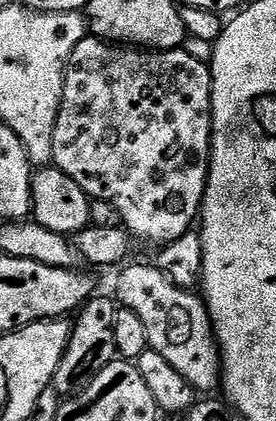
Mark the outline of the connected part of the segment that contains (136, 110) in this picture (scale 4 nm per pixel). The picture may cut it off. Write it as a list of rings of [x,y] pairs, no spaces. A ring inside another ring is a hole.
[[[85,35],[74,47],[67,65],[64,67],[64,90],[60,100],[58,119],[54,123],[54,151],[52,160],[55,168],[61,169],[89,198],[97,202],[109,201],[120,216],[119,224],[137,242],[153,241],[156,247],[163,247],[170,241],[177,241],[183,233],[193,228],[200,216],[200,204],[204,201],[204,187],[208,182],[208,160],[212,154],[212,70],[192,53],[184,53],[183,48],[163,51],[145,51],[139,47],[117,47],[99,37]]]

